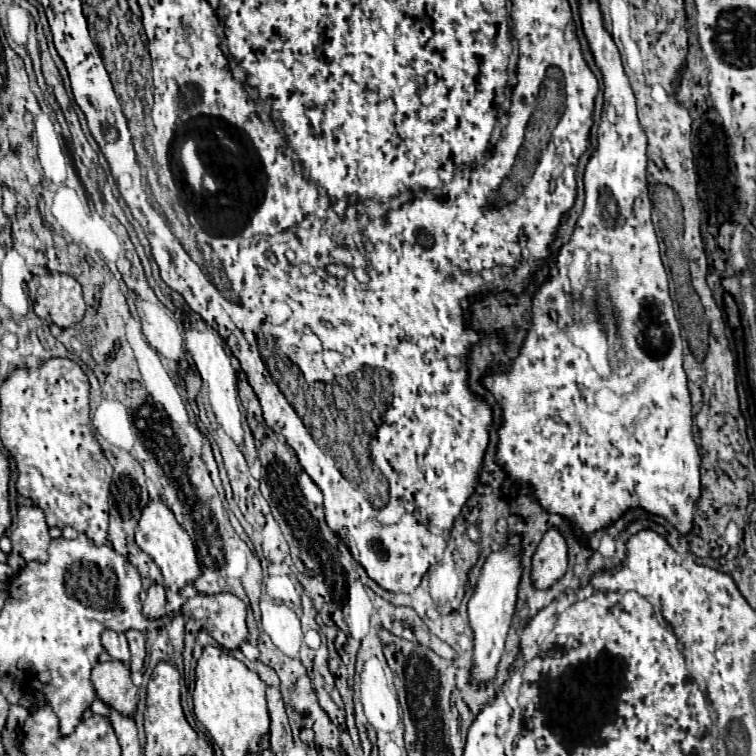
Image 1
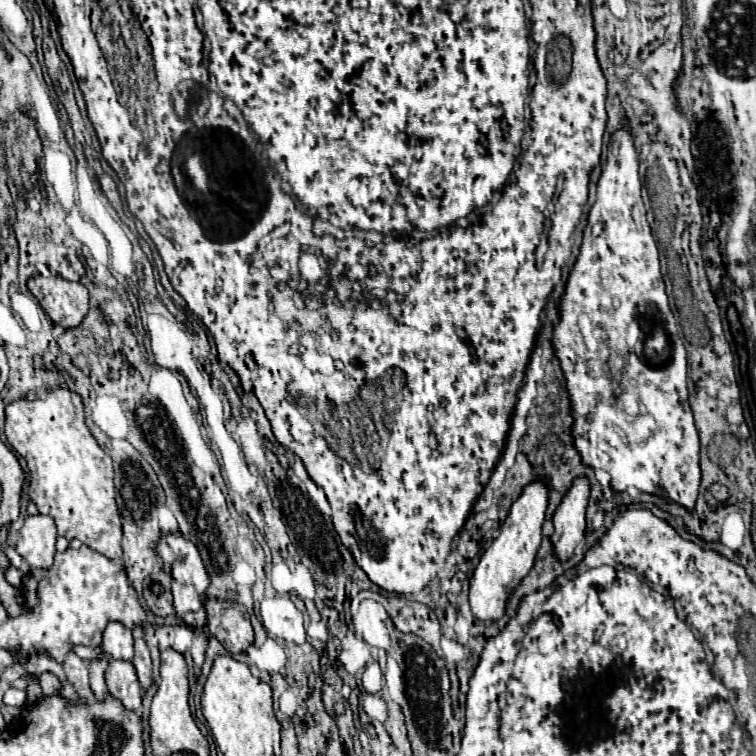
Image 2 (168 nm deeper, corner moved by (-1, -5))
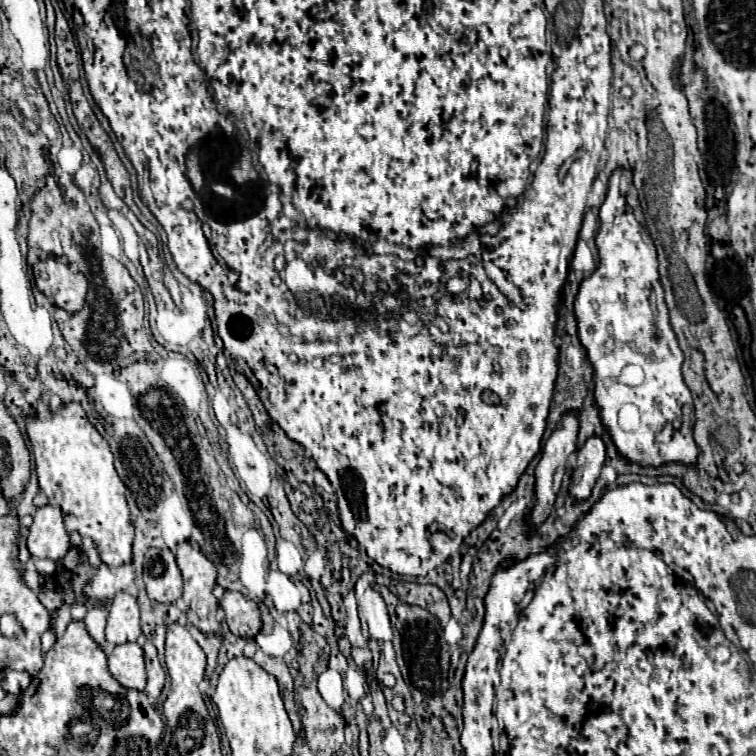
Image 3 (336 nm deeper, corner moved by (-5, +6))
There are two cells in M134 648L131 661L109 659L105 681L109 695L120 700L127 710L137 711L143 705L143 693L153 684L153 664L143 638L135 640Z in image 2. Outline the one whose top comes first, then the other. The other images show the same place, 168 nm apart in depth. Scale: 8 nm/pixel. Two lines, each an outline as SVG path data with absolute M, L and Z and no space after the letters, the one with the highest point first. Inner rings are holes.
M137 638L134 642L135 653L132 664L137 672L137 677L142 690L145 692L152 686L153 664L150 657L150 650L143 638Z
M109 659L105 671L106 687L109 695L120 700L127 710L137 711L142 704L142 690L132 661Z

